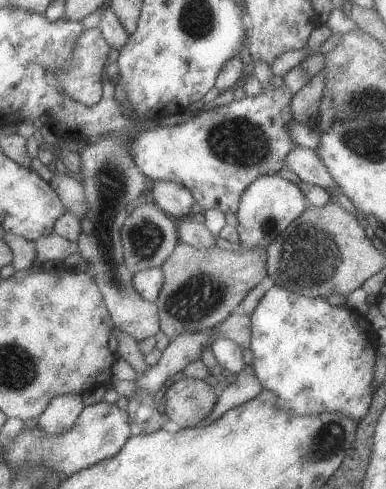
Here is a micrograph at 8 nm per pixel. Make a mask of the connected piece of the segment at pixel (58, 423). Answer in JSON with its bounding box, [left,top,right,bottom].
[38,394,84,436]

